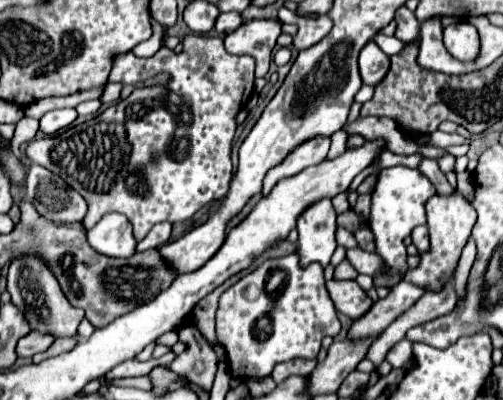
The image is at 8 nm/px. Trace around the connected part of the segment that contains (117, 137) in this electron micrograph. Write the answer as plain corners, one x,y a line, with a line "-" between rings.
190,34
184,38
184,50
180,54
174,54
174,50
168,50
168,48
160,48
152,58
138,58
134,56
132,52
124,52
120,56
114,58
114,66
112,66
112,72
110,72
110,82
122,82
122,84
136,84
136,82
142,82
146,78
152,78
156,76
158,72
168,72
172,76
172,82
168,86
156,86
156,88
142,88
142,90
134,90
128,98
108,106
102,114
98,114
96,118
84,122
84,124
74,124
70,128
66,128
64,132
56,134
56,136
46,136
42,140
32,140
28,146
26,146
26,156
34,162
34,164
40,164
44,168
48,168
50,172
56,172
56,176
64,178
66,184
70,184
88,204
88,212
82,220
82,226
84,230
90,230
104,214
108,212
118,212
118,214
124,214
130,222
132,222
132,228
134,228
134,236
136,240
140,242
154,224
158,222
182,222
182,220
188,220
192,218
202,206
210,204
210,202
216,202
220,198
226,196
228,192
228,186
230,186
230,180
232,180
232,162
230,162
230,150
232,150
232,138
234,138
234,132
236,132
236,116
238,112
246,106
248,98
252,96
252,90
254,90
254,66
256,66
256,60
248,54
244,56
236,56
236,54
228,54
226,48
224,48
224,40
220,36
200,36
200,34

